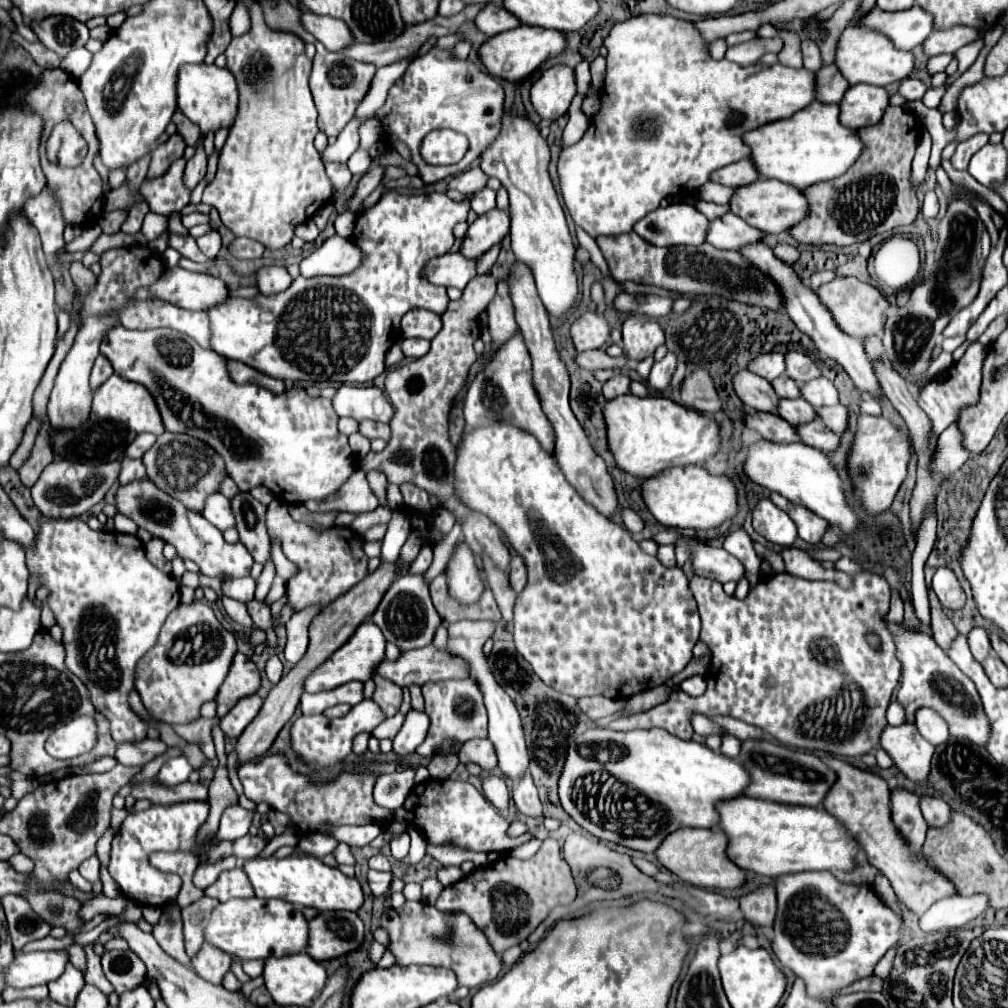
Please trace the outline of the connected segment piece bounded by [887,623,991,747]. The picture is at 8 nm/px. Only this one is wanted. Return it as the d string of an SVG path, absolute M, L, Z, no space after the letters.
M887 623L887 627L895 637L897 659L901 661L903 667L897 701L905 709L907 723L913 723L917 709L929 707L945 719L949 733L953 737L969 739L971 743L985 747L987 741L991 739L991 723L983 711L981 697L975 689L975 683L967 675L963 675L963 671L943 653L943 649L927 633L907 629L905 625L893 625L893 623Z

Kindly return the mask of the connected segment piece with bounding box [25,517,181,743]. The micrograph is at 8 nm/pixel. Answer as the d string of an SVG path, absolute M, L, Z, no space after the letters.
M77 517L49 519L41 525L41 531L35 537L35 545L25 547L25 551L29 571L39 573L43 577L43 585L51 591L47 605L53 609L57 623L63 627L67 669L85 683L95 707L107 715L107 719L111 721L113 739L117 743L135 743L139 739L147 739L147 725L129 707L127 693L133 689L137 661L141 659L143 651L153 647L163 619L167 619L167 615L177 607L181 599L179 585L171 575L159 571L147 561L145 547L135 535L125 535L117 531L93 531L85 521Z

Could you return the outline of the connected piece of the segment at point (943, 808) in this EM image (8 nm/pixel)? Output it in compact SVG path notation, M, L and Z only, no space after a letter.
M923 797L921 811L929 827L945 827L951 821L951 807L937 797Z

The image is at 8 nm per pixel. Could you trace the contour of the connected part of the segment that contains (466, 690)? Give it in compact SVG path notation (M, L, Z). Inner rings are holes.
M473 677L455 679L455 681L425 683L423 697L425 697L425 713L431 719L431 727L429 727L425 741L417 747L416 752L419 755L431 757L435 753L435 749L449 739L465 743L469 739L487 737L487 711L483 705L483 693L479 689L479 683Z

